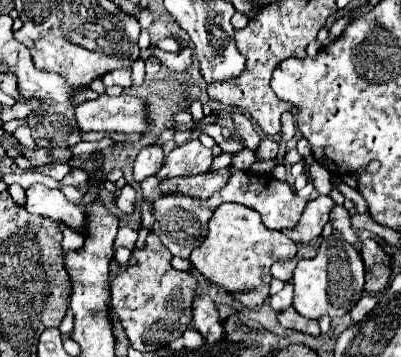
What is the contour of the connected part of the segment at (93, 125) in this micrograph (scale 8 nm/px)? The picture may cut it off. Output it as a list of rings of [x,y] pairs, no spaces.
[[[100,94],[96,100],[90,102],[82,102],[76,108],[76,118],[78,118],[78,126],[82,132],[124,132],[124,134],[132,134],[138,132],[142,134],[148,126],[150,126],[150,118],[148,118],[148,108],[146,102],[142,98],[134,98],[134,96],[108,96],[108,94]]]

